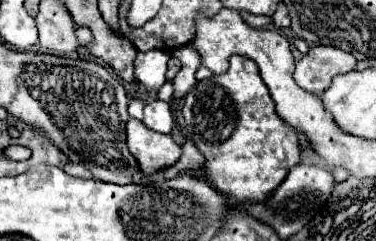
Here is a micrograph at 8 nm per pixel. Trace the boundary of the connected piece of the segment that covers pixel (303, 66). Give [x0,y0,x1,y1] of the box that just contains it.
[294,46,356,96]

